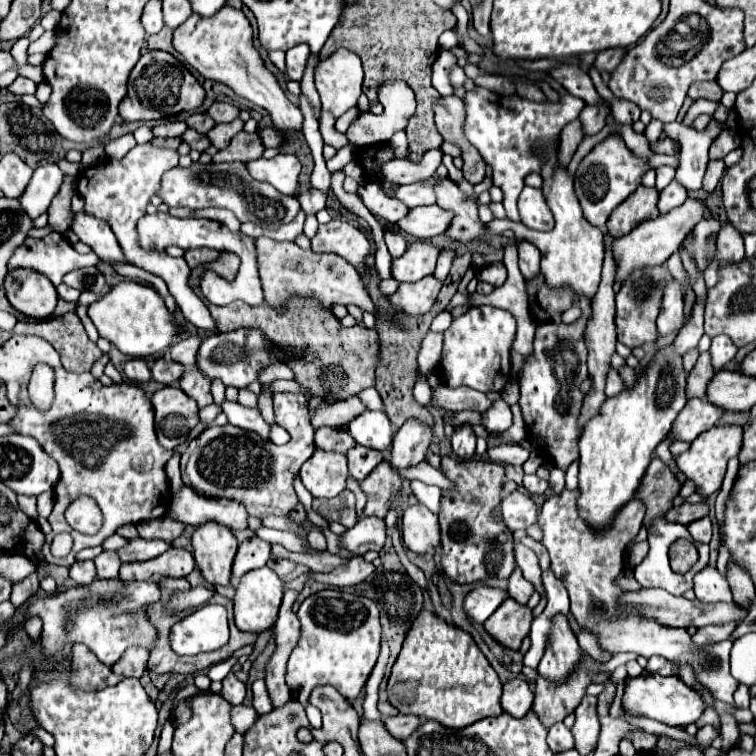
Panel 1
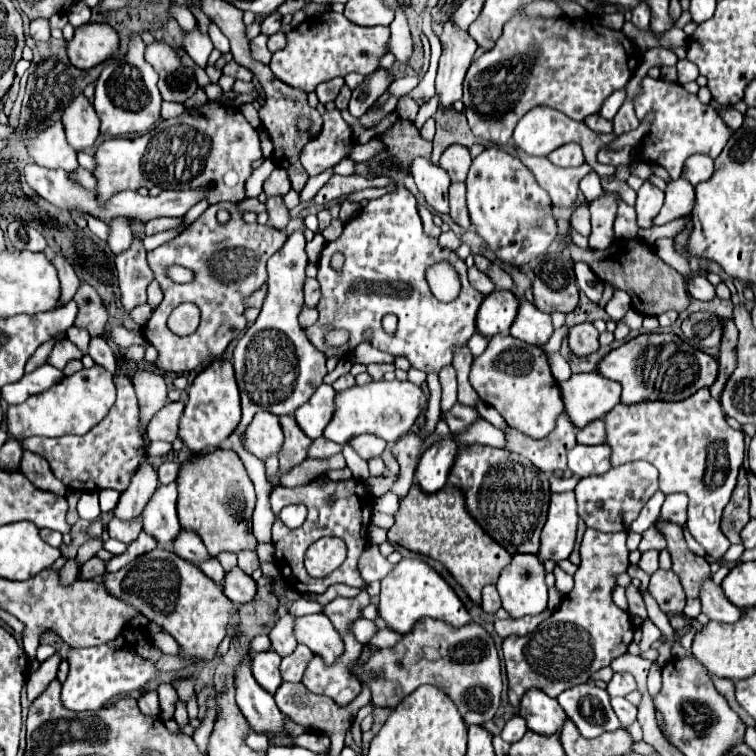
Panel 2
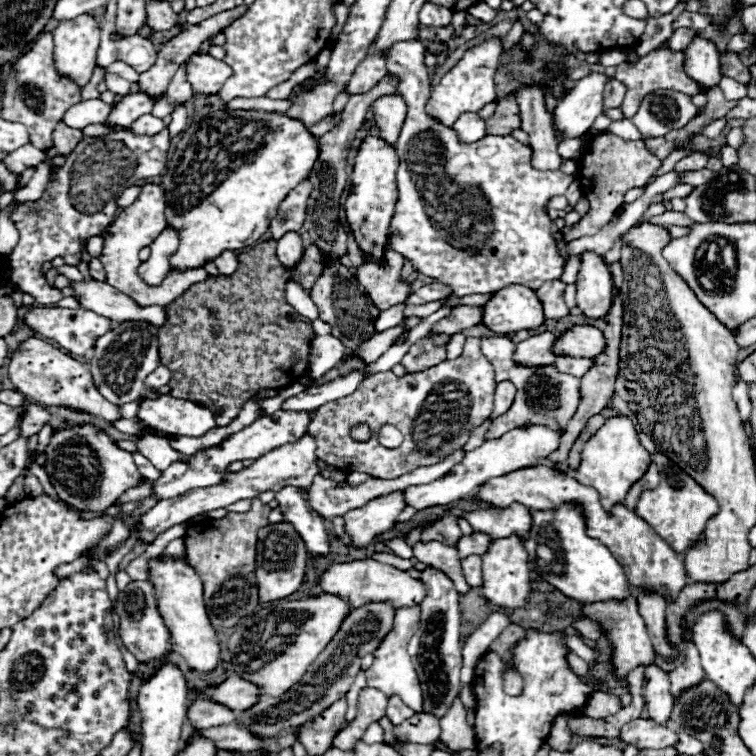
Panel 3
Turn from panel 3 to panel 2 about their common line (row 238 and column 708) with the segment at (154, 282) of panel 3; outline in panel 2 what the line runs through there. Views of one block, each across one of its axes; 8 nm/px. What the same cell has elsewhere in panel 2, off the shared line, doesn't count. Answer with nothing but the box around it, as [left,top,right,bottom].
[686,154,714,186]

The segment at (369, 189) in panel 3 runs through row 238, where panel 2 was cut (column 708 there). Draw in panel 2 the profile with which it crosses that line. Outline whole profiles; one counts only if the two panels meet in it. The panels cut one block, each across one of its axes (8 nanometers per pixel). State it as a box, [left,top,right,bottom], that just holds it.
[600,334,718,404]

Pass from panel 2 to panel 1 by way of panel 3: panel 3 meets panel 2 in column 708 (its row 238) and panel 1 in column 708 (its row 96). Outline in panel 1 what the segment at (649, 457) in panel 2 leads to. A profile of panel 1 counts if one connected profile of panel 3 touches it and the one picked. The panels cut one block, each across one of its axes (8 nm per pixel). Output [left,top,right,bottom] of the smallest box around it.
[668,400,724,444]

